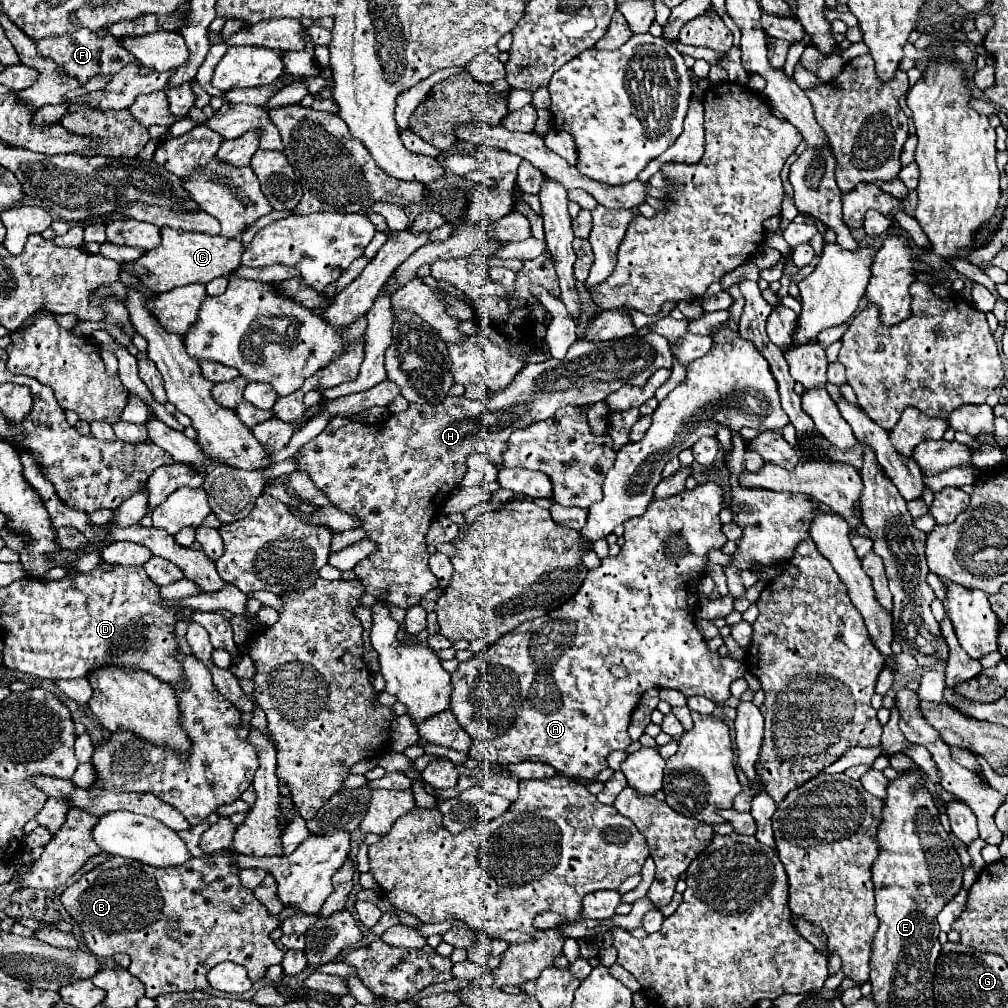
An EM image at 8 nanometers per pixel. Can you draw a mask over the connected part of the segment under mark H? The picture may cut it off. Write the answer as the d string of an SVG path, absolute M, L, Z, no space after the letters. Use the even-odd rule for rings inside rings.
M649 332L645 336L629 336L621 340L609 342L583 342L577 340L565 360L547 360L541 364L527 364L521 374L507 386L505 392L487 394L485 400L467 400L465 396L459 398L445 398L441 404L409 404L405 412L389 414L379 424L361 424L351 422L345 418L331 418L325 430L319 434L317 440L309 442L295 458L299 460L299 470L305 470L319 490L323 490L329 500L339 506L343 512L357 516L363 522L363 530L367 536L377 544L377 552L369 558L361 560L353 572L363 582L367 594L379 596L385 594L387 600L395 606L407 608L419 604L419 600L439 588L439 580L429 568L429 554L425 546L425 534L437 516L445 498L459 488L467 464L465 458L469 452L485 454L497 468L501 468L501 454L507 450L507 440L511 432L517 428L525 428L531 422L551 418L563 406L585 406L605 400L605 394L619 390L625 384L643 386L649 376L659 368L673 368L673 356L669 350L667 338ZM567 378L567 390L557 388L555 382Z

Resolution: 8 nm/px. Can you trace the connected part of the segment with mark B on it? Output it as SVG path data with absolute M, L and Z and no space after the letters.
M225 848L209 854L209 860L191 858L185 866L169 870L111 856L105 864L71 884L61 894L61 904L65 904L71 918L81 924L83 938L93 954L99 958L111 958L117 952L129 954L129 972L145 984L145 996L149 998L171 992L203 990L205 974L219 962L235 962L247 970L251 982L259 982L265 978L269 966L281 964L283 960L283 952L269 938L269 932L279 926L279 918L273 918L265 906L253 898L253 890L241 886L239 866L233 854L233 850Z

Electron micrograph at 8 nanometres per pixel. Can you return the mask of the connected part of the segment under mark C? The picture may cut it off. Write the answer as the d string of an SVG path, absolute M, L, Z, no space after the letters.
M161 228L161 246L149 250L137 262L147 268L147 276L143 282L153 288L155 292L169 292L177 286L185 286L191 282L207 284L213 278L227 276L241 266L241 254L245 250L241 238L221 238L221 236L207 236L197 232Z

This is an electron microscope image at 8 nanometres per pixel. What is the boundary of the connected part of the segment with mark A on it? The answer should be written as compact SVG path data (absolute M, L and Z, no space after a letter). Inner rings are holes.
M707 482L707 484L697 486L693 490L685 490L685 492L677 494L677 498L651 502L647 512L641 518L631 518L629 522L623 524L625 526L625 544L621 546L619 556L615 556L615 558L607 556L601 560L599 568L589 570L585 582L581 584L581 588L577 590L577 594L569 602L561 604L557 610L551 610L549 614L545 614L541 618L535 618L535 620L521 624L517 630L511 630L509 634L501 636L495 644L491 644L489 648L485 648L479 654L475 654L471 660L459 664L459 668L451 674L451 686L453 686L451 712L455 714L461 728L467 730L467 734L473 740L471 750L469 750L469 758L481 760L481 762L491 762L491 764L513 764L513 762L521 762L521 760L545 762L545 764L551 764L563 776L581 776L587 780L595 780L597 774L607 766L605 758L609 756L609 752L625 750L631 744L629 734L627 734L627 726L629 726L631 714L637 708L645 690L671 688L671 690L679 690L683 696L701 694L701 696L713 700L715 704L723 704L725 700L731 698L729 688L737 678L745 676L745 672L747 672L745 664L739 660L733 660L729 656L721 656L719 652L711 652L707 648L707 640L695 628L695 606L699 600L697 584L705 576L703 564L707 562L707 552L711 548L721 548L727 542L725 534L721 532L721 522L719 522L721 504L723 504L723 492L713 482ZM509 718L513 720L511 726L503 728L503 722L507 722Z

